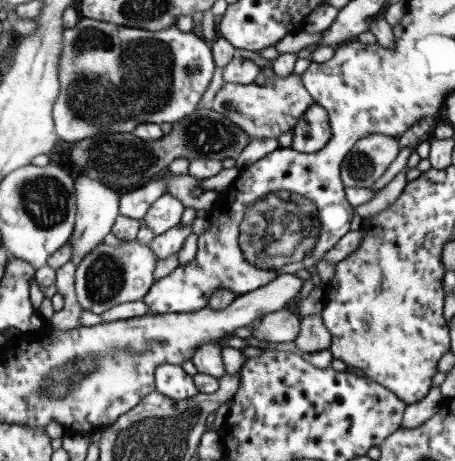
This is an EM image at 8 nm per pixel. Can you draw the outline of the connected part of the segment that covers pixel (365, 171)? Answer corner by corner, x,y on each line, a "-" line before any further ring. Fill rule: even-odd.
368,134
355,141
340,164
344,188
370,188
397,156
398,142
393,136

